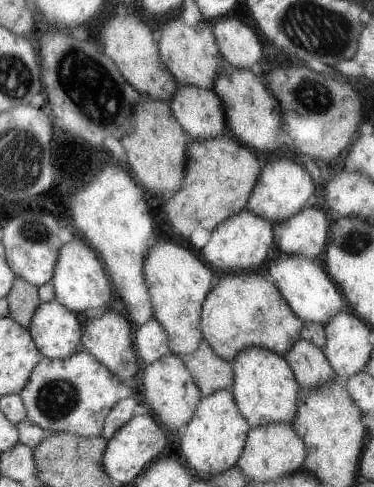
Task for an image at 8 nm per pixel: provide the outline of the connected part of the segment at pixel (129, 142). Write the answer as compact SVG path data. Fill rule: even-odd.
M141 95L139 103L133 109L135 109L133 113L135 131L120 140L127 155L125 168L144 191L152 193L153 196L161 195L163 198L169 198L183 185L187 147L194 139L173 117L170 101L157 101L149 95Z

